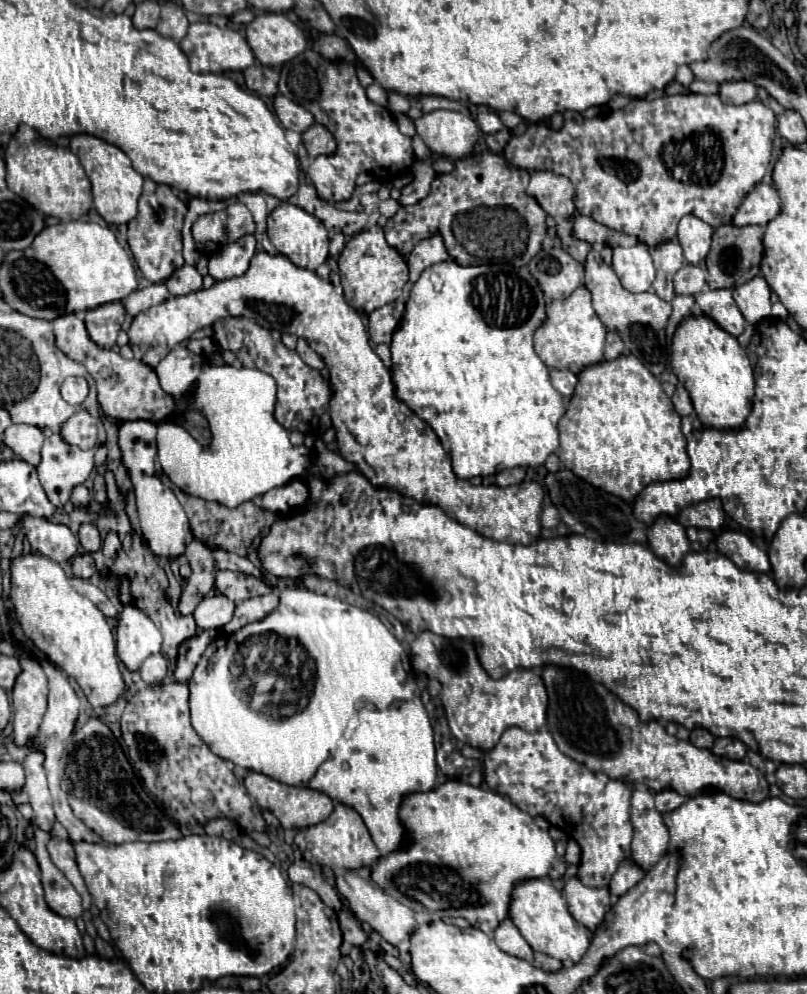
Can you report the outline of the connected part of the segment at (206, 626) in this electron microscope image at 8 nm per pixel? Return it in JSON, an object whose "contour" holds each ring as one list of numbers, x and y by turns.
{"contour":[[217,594,201,600,193,616,201,630,217,630,223,628,227,622,231,622,233,612,235,604,229,602,229,598,225,598,223,594]]}

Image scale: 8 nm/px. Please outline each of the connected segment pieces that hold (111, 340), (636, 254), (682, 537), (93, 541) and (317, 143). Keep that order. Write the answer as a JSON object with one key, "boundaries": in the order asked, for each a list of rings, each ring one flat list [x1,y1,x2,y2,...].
{"boundaries":[[[119,302,105,304,93,310,87,310,83,314,83,322,87,328,87,334,95,346,101,348,113,348,117,334,121,330,121,324,125,322,127,314]],[[637,244,631,248,613,248,611,268,629,292,645,292,655,280,655,264,645,244]],[[673,520,657,522,651,528,649,544,653,554,657,554,657,558,661,558,667,566,673,568,679,568,685,560,685,554,689,554,687,530]],[[83,524,79,528,79,544,85,548,85,552,97,552,101,550,101,534,95,524]],[[315,122,303,134,303,140,305,140,305,148,307,148,311,158,315,158,315,156,331,156,337,150,335,136,321,122]]]}

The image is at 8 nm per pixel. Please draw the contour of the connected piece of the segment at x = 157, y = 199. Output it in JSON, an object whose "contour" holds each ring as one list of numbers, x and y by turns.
{"contour":[[145,180,141,212,133,222,129,222,129,248,143,278,151,282,165,282,185,264,181,256,181,214,177,214,177,206,179,200,173,196,169,186]]}

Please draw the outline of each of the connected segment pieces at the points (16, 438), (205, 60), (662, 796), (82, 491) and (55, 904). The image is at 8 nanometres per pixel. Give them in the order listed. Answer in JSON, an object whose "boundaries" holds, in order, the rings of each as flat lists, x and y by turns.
{"boundaries":[[[11,424,5,430,1,444,5,444,21,460,29,462,31,466,37,466,41,460,41,456,39,456,41,446,47,436,49,436,47,430,39,430,35,426,27,426,27,424]],[[193,22,189,24,189,30,185,38,179,42,183,54,189,58,193,72,239,72,255,64,253,52,247,44,247,40,235,30,235,28,217,28,211,22]],[[663,790,663,792,655,794,655,804,661,814,667,814,667,812,679,808,683,802,685,802,685,798,673,790]],[[85,484,75,486,75,488,73,488,73,494,71,494,71,502,73,502,75,506,83,506,83,504,87,504,87,500,89,500,89,490,87,490,87,486,85,486]],[[37,844,33,854,41,868,41,884,43,884,47,906,55,914,61,914,63,918,73,918,73,920,79,918,81,916,81,898,75,892,75,888,69,884,69,880,63,876,63,872,53,868,55,864,51,862,45,846]]]}

